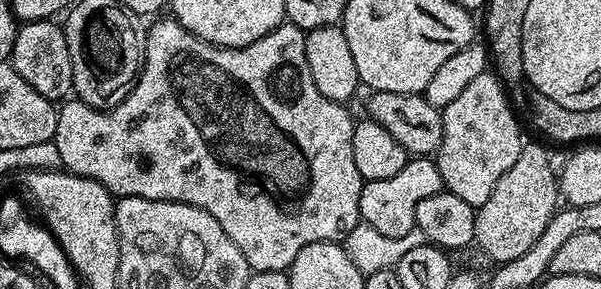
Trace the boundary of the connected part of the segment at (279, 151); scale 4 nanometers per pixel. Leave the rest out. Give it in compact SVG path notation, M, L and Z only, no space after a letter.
M165 16L157 19L162 21L148 26L145 35L145 60L141 62L141 72L133 82L129 94L115 108L93 109L87 103L76 99L60 102L52 141L55 147L59 147L62 166L77 177L95 179L95 183L102 185L117 199L142 197L156 201L174 201L207 211L207 215L211 215L215 223L219 223L219 227L227 231L227 239L231 239L231 243L235 243L235 247L243 251L243 259L247 259L250 270L259 273L288 270L295 255L299 255L299 251L303 251L303 247L311 243L340 242L361 221L359 195L363 182L359 170L355 168L355 154L351 151L355 117L345 110L348 108L342 102L332 101L319 95L319 87L315 87L315 79L311 79L311 70L307 67L306 30L282 23L279 27L275 27L275 31L263 35L263 39L247 43L247 47L224 49L221 45L200 41L172 16Z

